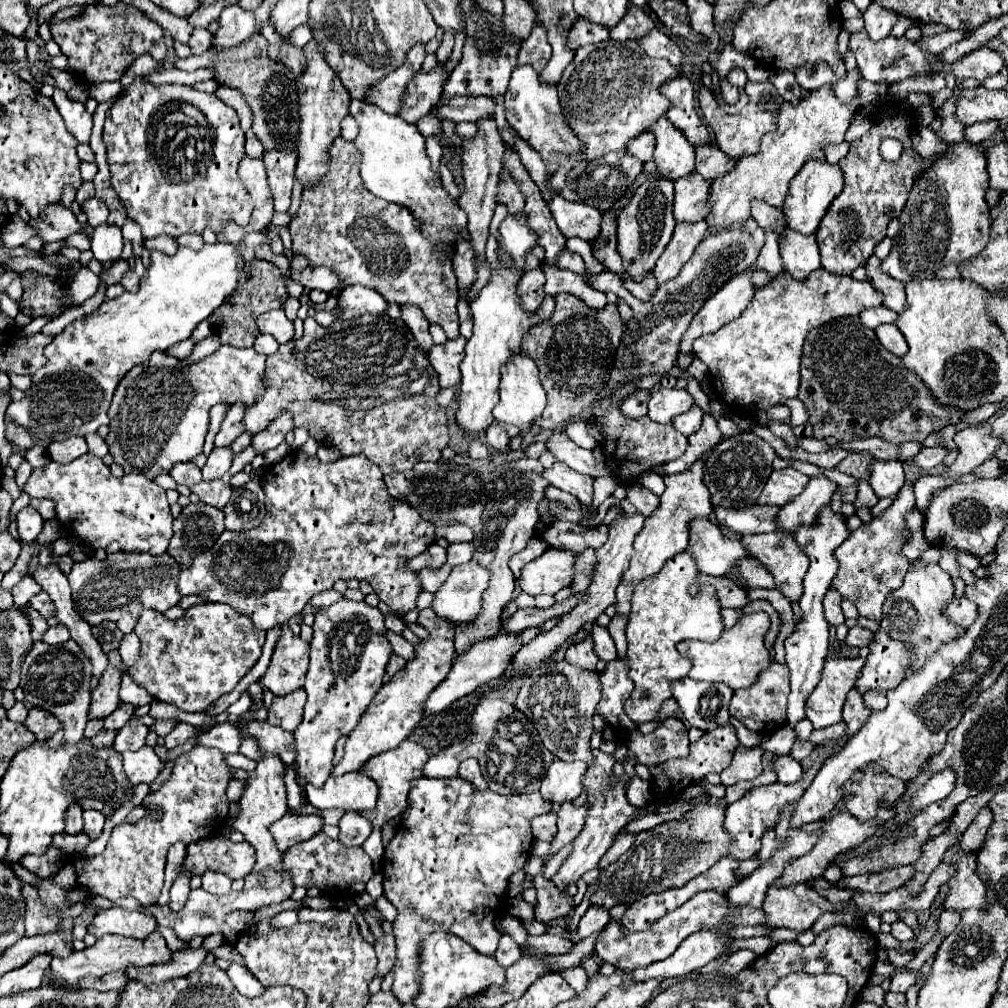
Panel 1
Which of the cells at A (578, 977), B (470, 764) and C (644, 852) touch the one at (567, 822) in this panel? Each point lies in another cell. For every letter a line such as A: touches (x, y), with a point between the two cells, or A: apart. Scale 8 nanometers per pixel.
A: apart
B: apart
C: apart

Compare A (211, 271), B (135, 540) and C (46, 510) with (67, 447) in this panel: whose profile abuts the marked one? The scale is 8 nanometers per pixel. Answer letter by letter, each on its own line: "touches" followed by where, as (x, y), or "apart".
A: touches (64, 439)
B: touches (70, 462)
C: apart

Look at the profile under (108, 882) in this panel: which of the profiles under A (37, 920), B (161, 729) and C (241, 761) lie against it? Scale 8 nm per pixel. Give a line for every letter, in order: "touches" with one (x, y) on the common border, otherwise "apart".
A: touches (45, 905)
B: apart
C: touches (226, 762)

